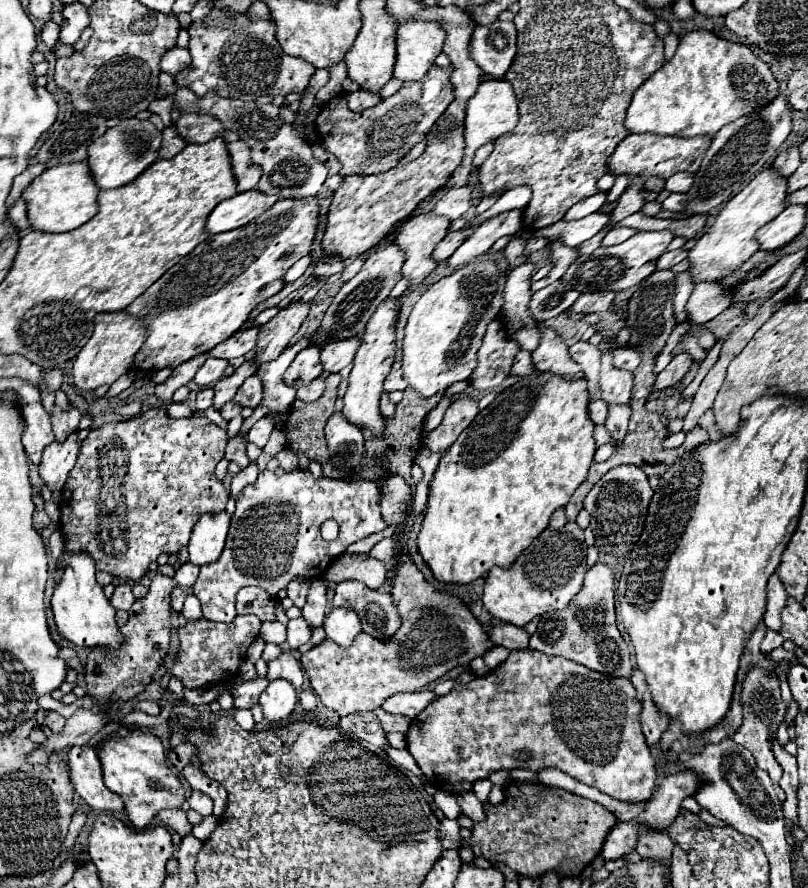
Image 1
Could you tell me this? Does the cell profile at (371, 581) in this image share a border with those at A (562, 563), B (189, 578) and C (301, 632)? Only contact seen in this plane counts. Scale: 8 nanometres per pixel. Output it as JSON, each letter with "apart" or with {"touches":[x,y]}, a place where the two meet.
{"A":"apart","B":"apart","C":"apart"}

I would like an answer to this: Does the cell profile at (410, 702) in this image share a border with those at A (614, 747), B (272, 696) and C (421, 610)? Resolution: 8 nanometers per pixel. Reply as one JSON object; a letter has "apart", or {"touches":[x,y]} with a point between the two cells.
{"A":{"touches":[424,708]},"B":"apart","C":{"touches":[401,692]}}

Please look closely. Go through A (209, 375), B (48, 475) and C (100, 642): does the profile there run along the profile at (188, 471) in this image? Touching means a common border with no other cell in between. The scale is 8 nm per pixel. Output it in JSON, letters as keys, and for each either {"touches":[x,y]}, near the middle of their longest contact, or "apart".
{"A":"apart","B":{"touches":[72,467]},"C":{"touches":[83,552]}}

